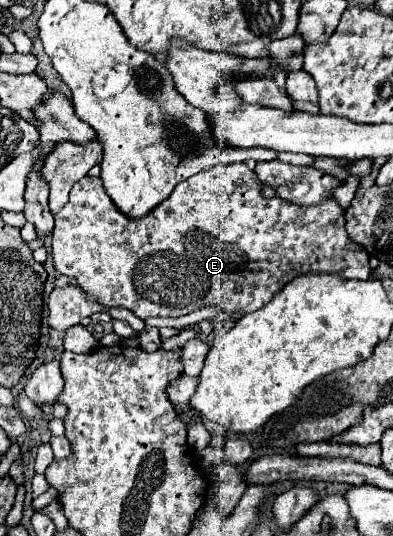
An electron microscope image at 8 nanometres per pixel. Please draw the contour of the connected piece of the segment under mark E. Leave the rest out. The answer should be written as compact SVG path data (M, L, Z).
M230 163L230 165L218 165L212 167L208 171L200 171L192 177L188 177L186 181L178 183L176 189L172 191L172 195L160 203L152 213L148 213L142 219L128 219L126 215L122 215L116 205L112 203L112 199L106 195L104 187L102 187L102 179L98 177L84 177L82 181L74 183L72 191L70 191L70 201L54 215L54 231L52 231L52 257L54 257L54 267L58 273L62 275L74 275L74 279L78 281L78 285L82 287L82 291L86 291L90 301L96 301L104 307L124 307L128 311L132 311L136 317L140 319L148 319L148 317L180 317L180 315L188 315L192 311L198 311L200 307L206 305L216 305L226 313L252 313L256 309L260 309L262 305L266 305L274 293L278 293L286 283L290 283L294 277L298 275L306 275L312 273L316 267L316 273L332 273L332 275L340 275L344 279L370 279L370 265L368 265L368 251L354 243L346 229L344 229L344 209L338 205L338 201L334 199L334 195L330 195L326 201L322 201L320 205L310 205L310 207L300 207L294 205L282 197L272 197L266 199L262 195L262 183L256 177L256 173L252 169L248 169L244 163Z

